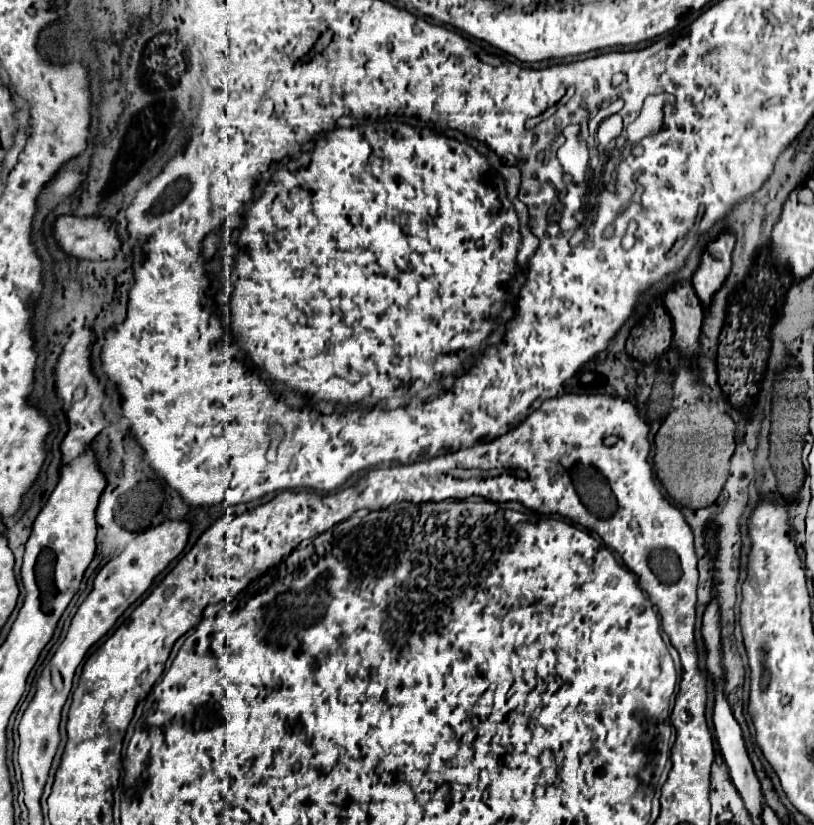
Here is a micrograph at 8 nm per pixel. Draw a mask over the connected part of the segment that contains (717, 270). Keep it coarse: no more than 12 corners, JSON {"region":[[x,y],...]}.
{"region":[[721,232],[707,244],[693,288],[703,304],[731,270],[735,236]]}

